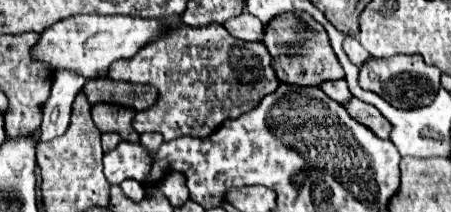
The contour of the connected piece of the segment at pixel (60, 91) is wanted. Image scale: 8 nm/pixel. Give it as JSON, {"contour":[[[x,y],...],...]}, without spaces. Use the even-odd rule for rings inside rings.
{"contour":[[[56,71],[52,81],[52,95],[44,105],[44,121],[40,125],[40,141],[50,141],[66,133],[72,113],[72,101],[84,87],[86,79],[72,71]]]}

